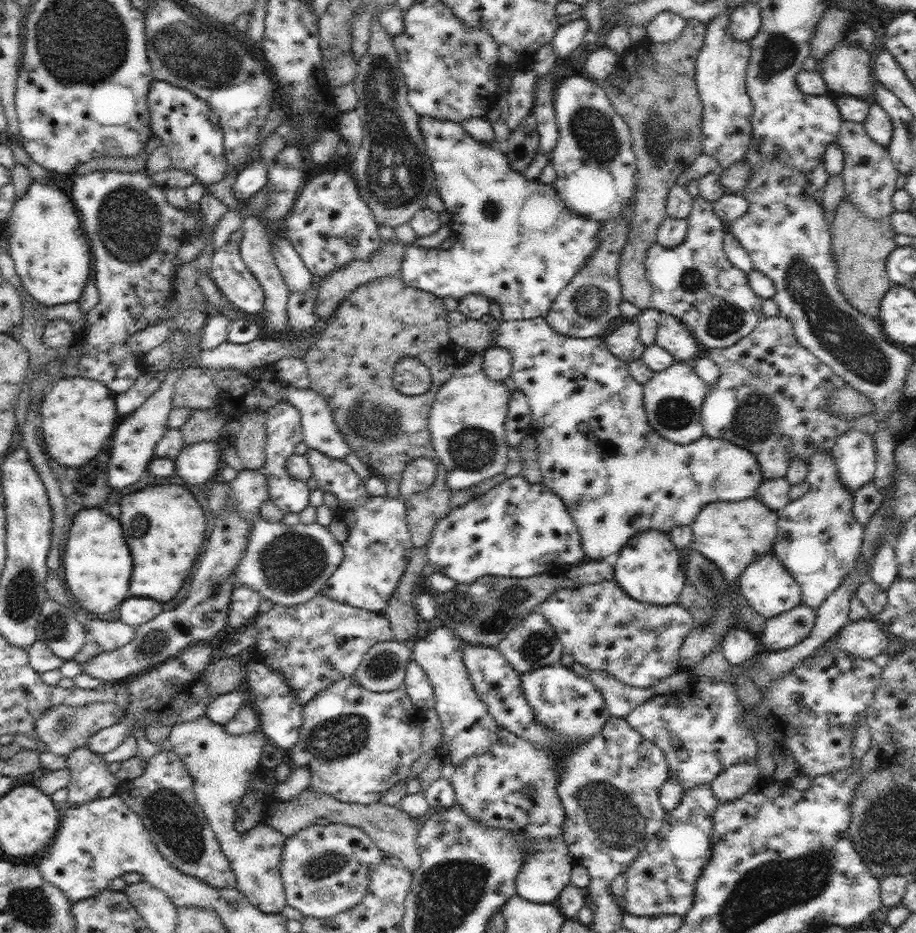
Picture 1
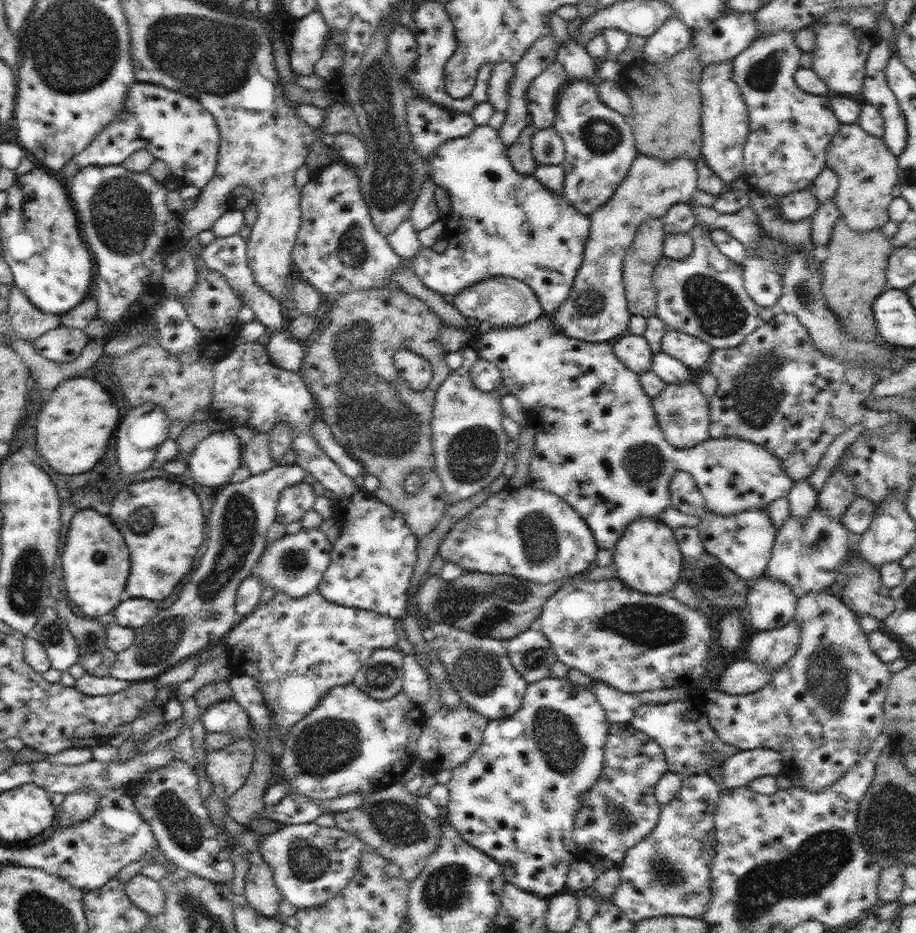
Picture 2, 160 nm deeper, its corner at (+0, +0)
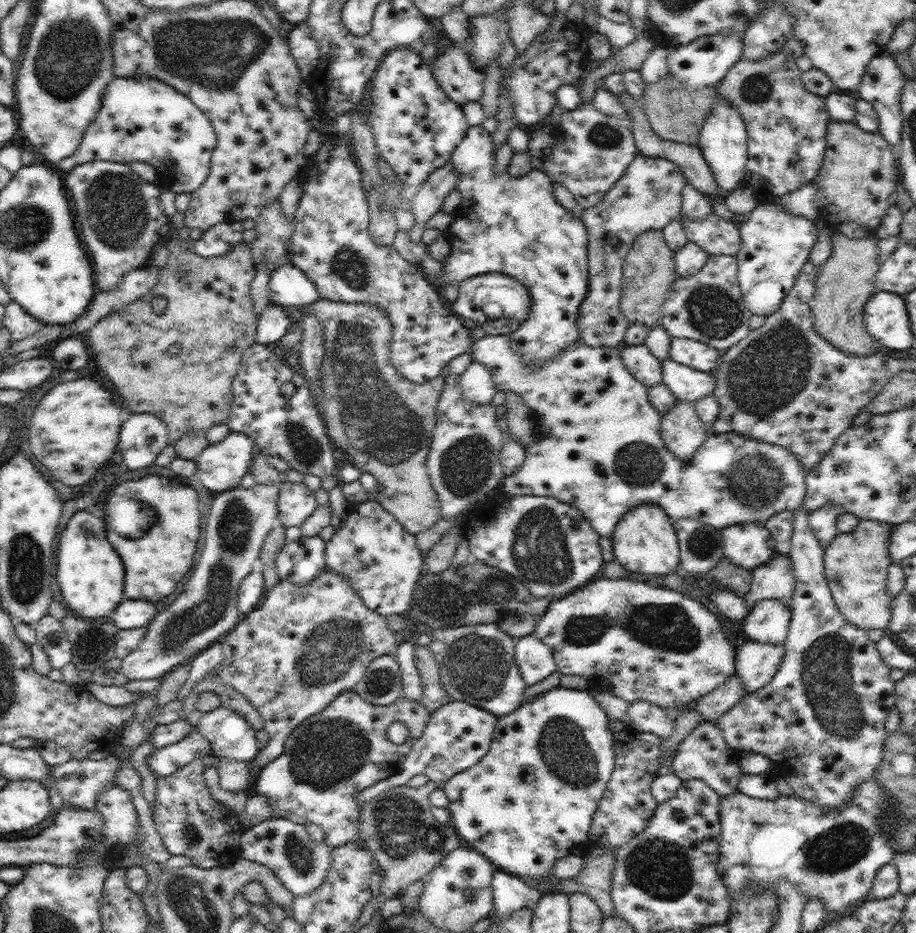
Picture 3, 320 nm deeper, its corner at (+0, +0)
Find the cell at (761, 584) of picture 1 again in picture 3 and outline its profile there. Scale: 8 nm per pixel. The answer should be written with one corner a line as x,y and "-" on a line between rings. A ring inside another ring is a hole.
766,598
758,601
743,619
746,638
764,644
785,644
791,609
781,599

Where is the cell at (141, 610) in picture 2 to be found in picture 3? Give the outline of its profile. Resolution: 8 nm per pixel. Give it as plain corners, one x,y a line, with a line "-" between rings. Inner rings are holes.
124,600
116,607
116,610
108,616
119,629
133,629
148,626
157,614
156,604
144,602
144,600

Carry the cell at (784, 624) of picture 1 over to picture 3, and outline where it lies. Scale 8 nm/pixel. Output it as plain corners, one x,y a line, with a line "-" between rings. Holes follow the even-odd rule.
747,641
736,651
735,674
746,692
756,692
766,686
782,664
785,644
764,644

